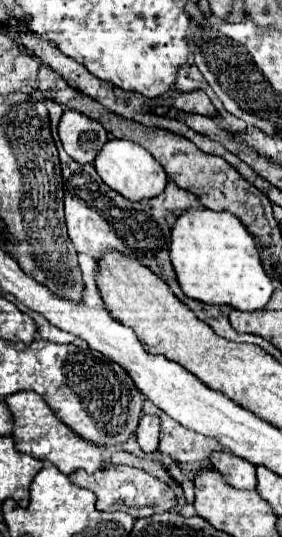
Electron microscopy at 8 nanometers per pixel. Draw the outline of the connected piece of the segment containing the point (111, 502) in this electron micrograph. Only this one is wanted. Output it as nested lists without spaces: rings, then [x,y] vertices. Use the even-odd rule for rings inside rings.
[[[109,464],[95,474],[87,474],[85,470],[77,470],[71,474],[71,480],[77,486],[91,490],[97,496],[97,510],[105,510],[105,512],[123,510],[123,512],[131,514],[133,518],[145,518],[145,516],[169,512],[177,504],[177,496],[167,482],[155,478],[153,474],[149,474],[145,470],[131,468],[131,466]]]

